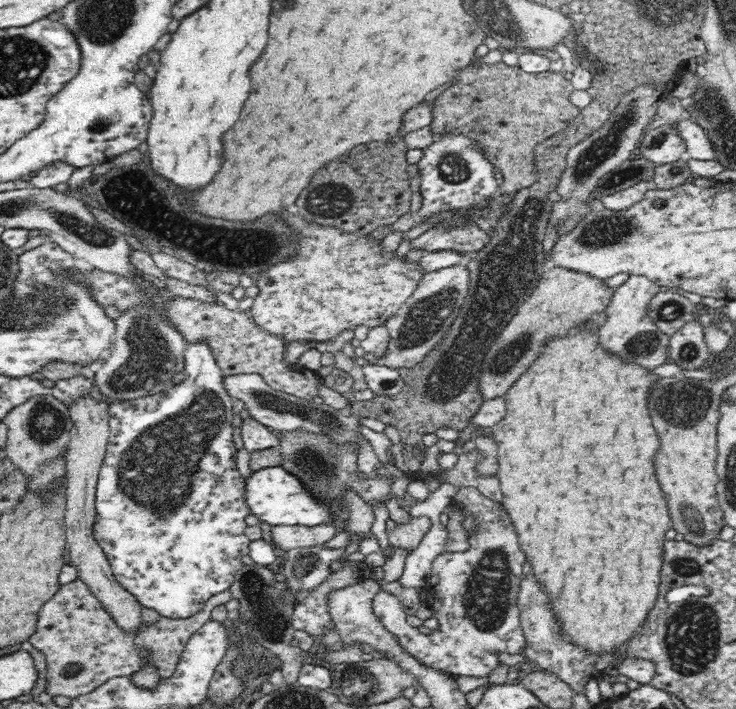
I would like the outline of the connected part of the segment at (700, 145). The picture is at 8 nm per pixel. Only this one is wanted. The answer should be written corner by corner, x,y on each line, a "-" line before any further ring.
686,116
681,117
671,126
674,126
676,135
686,144
686,157
688,159
716,160
712,144
700,126
692,123

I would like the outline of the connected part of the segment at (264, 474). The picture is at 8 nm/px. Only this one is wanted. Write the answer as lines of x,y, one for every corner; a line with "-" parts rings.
279,466
252,471
245,477
244,496
249,514
256,516
268,526
302,526
322,525
324,520
331,522
333,511
316,502
303,488
301,482
290,476

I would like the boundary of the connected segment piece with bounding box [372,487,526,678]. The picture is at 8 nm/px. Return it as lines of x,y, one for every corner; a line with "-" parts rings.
474,487
460,488
453,497
453,504
467,510
473,518
473,527
467,533
468,548
462,552
442,552
434,557
430,572
426,578
430,592
442,604
436,608
435,620
440,623
440,629
430,636
420,634
418,628
412,628
402,615
396,595
381,589
372,597
372,611
380,618
384,629
396,639
401,651
418,663
430,669
442,671
455,677
487,678
499,662
492,652
506,654
524,654
526,640
521,626
521,609
519,608
520,582
524,570
524,553
520,550
517,536
505,508
495,500
480,494

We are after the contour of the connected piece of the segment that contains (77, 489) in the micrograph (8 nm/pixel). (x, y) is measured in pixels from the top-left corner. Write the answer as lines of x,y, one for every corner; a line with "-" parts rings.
90,393
78,396
70,406
70,440
65,459
66,500
64,526
68,556
76,569
77,579
81,580
90,594
102,605
110,619
120,631
128,637
138,635
143,626
142,609
136,597
116,580
105,552
98,546
92,534
95,515
95,488
98,480
99,466
106,454
109,437
110,407
112,404
92,398

